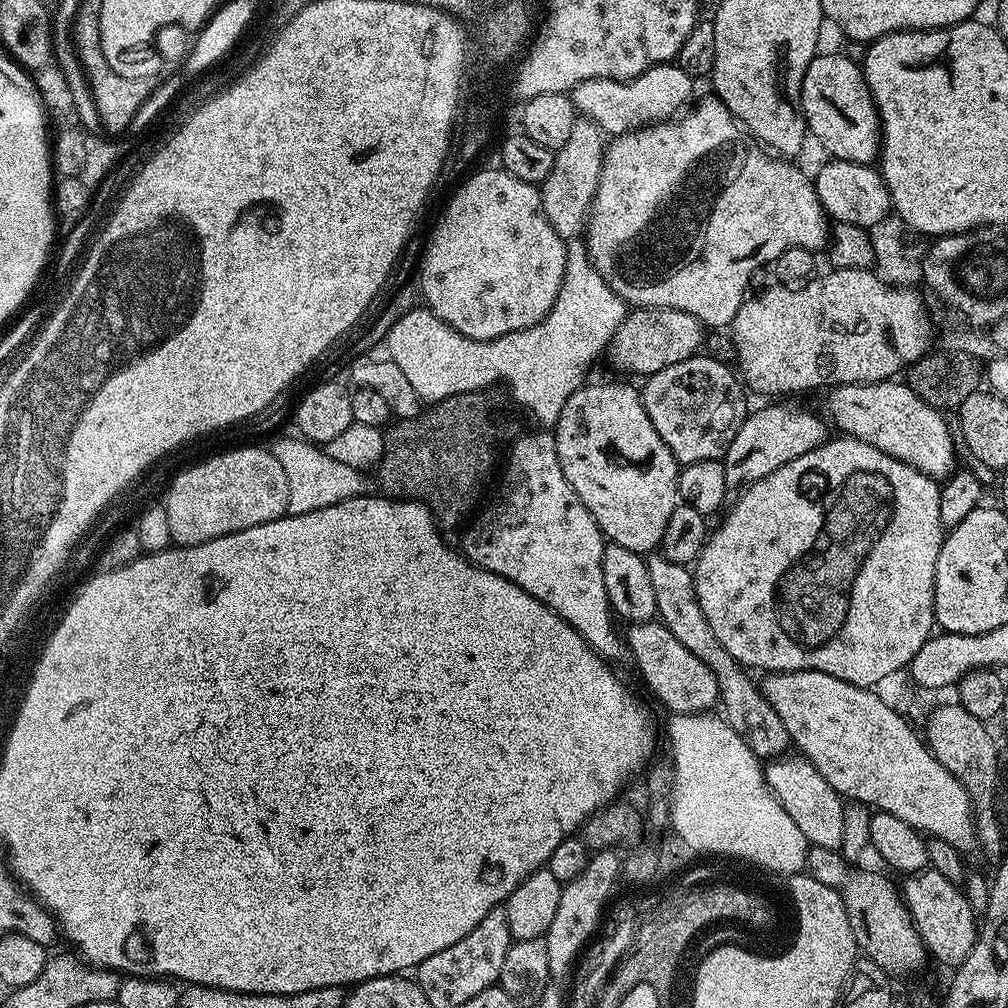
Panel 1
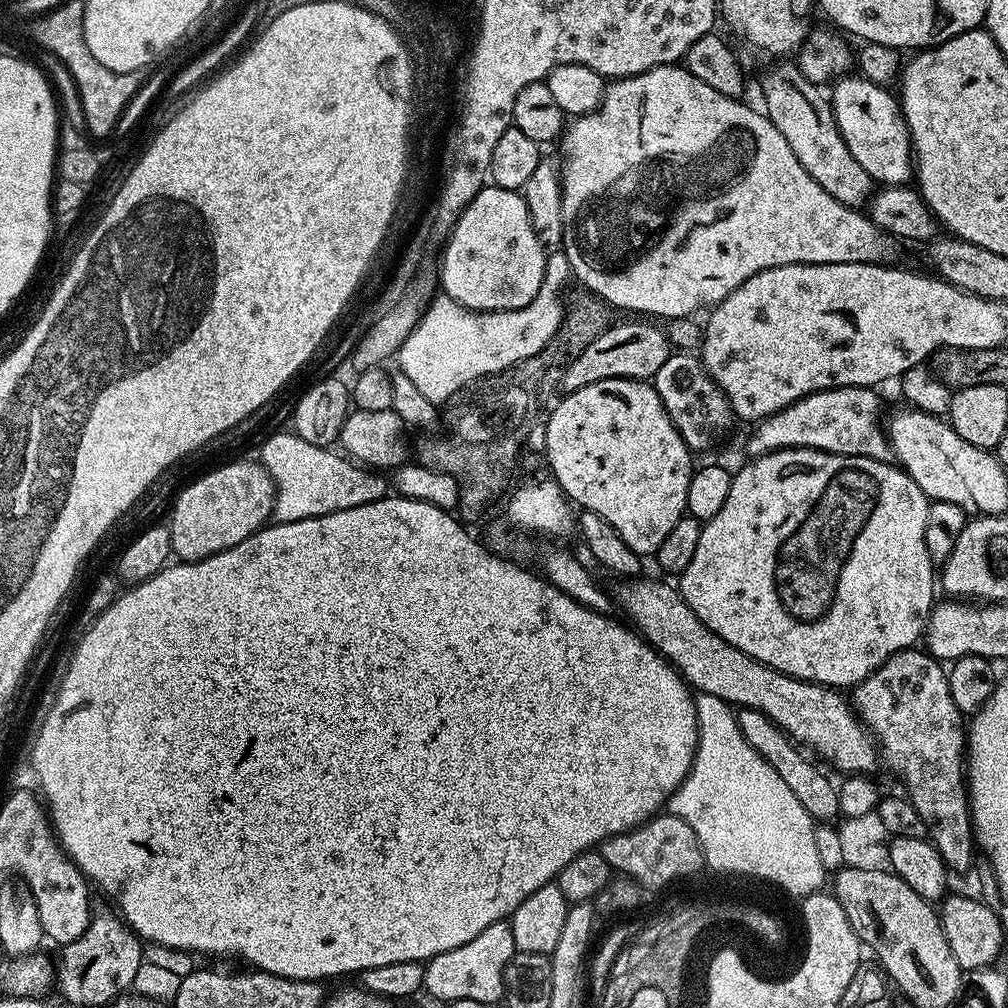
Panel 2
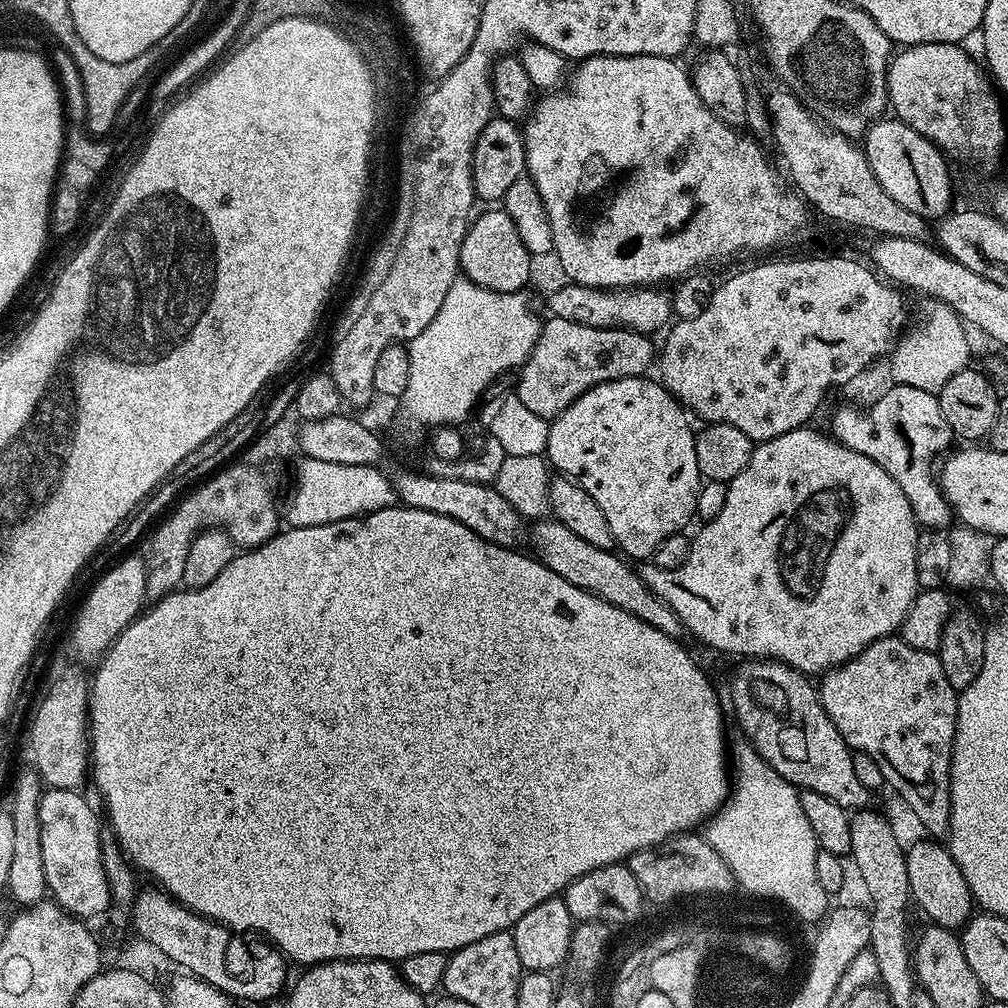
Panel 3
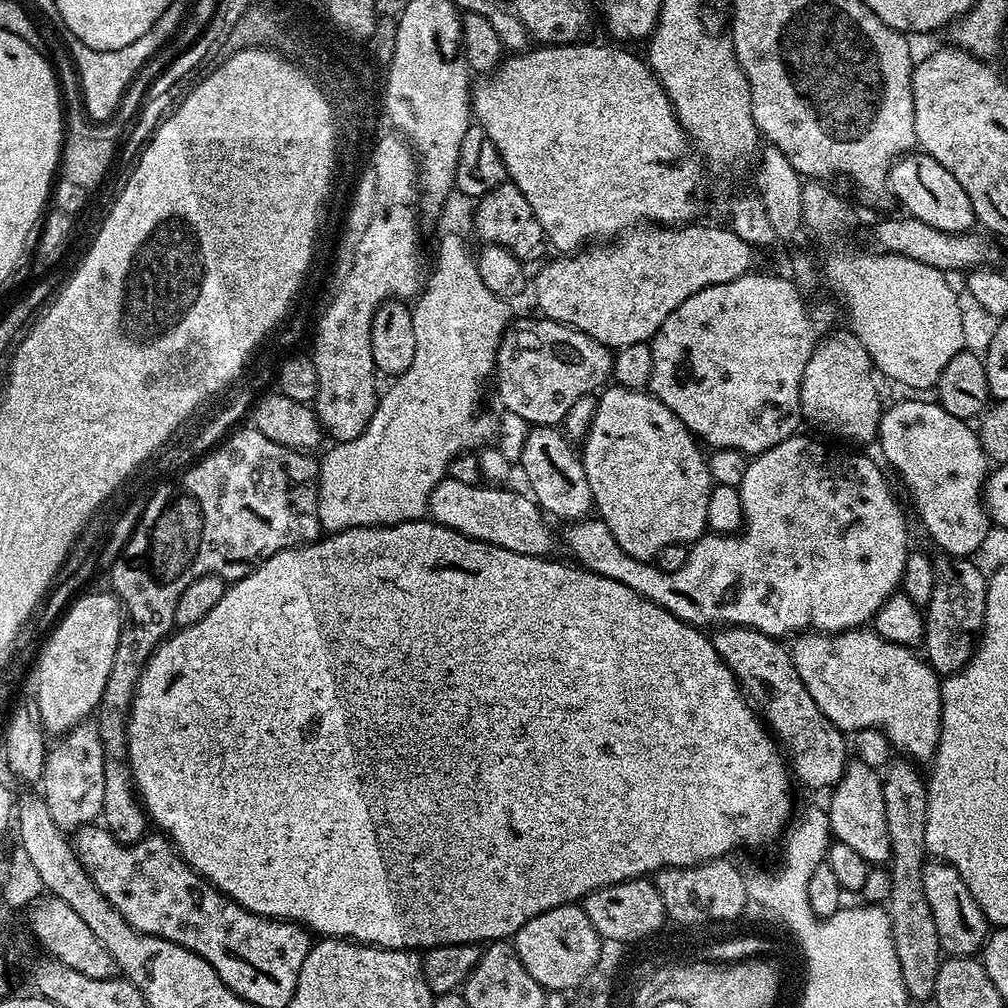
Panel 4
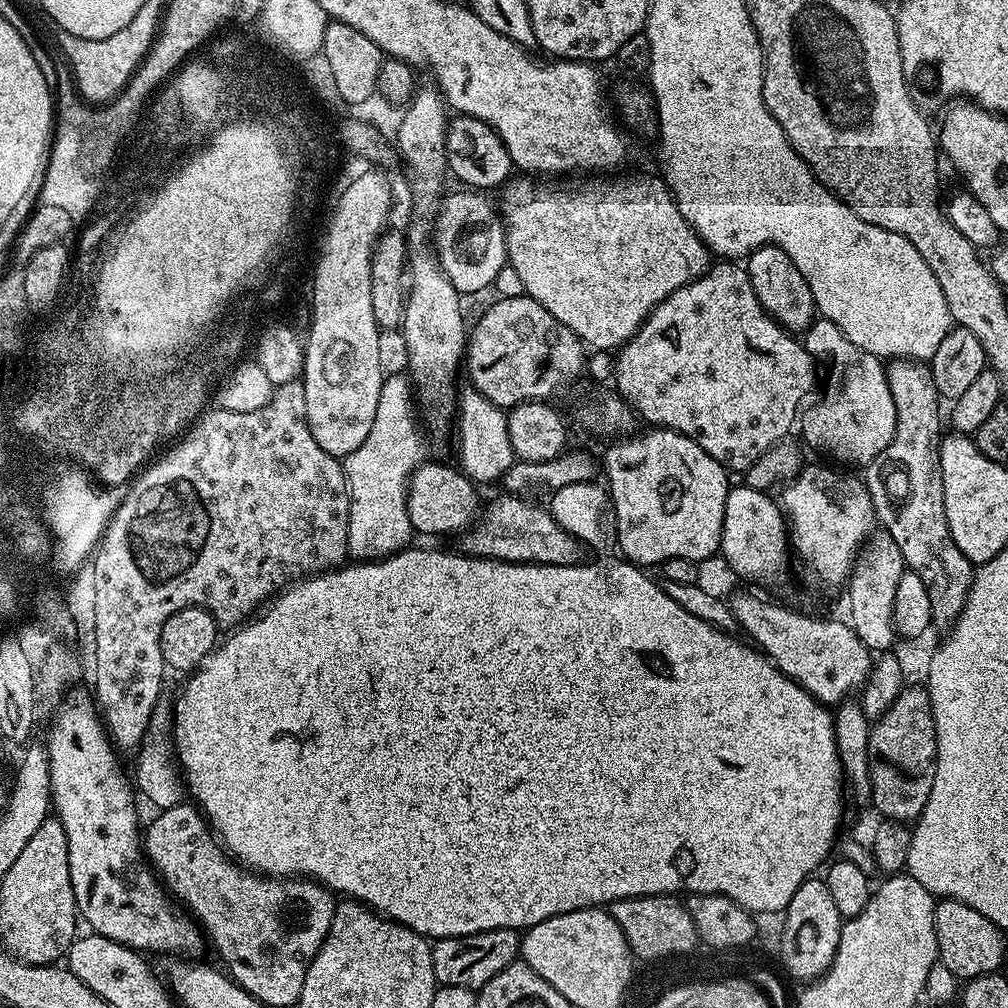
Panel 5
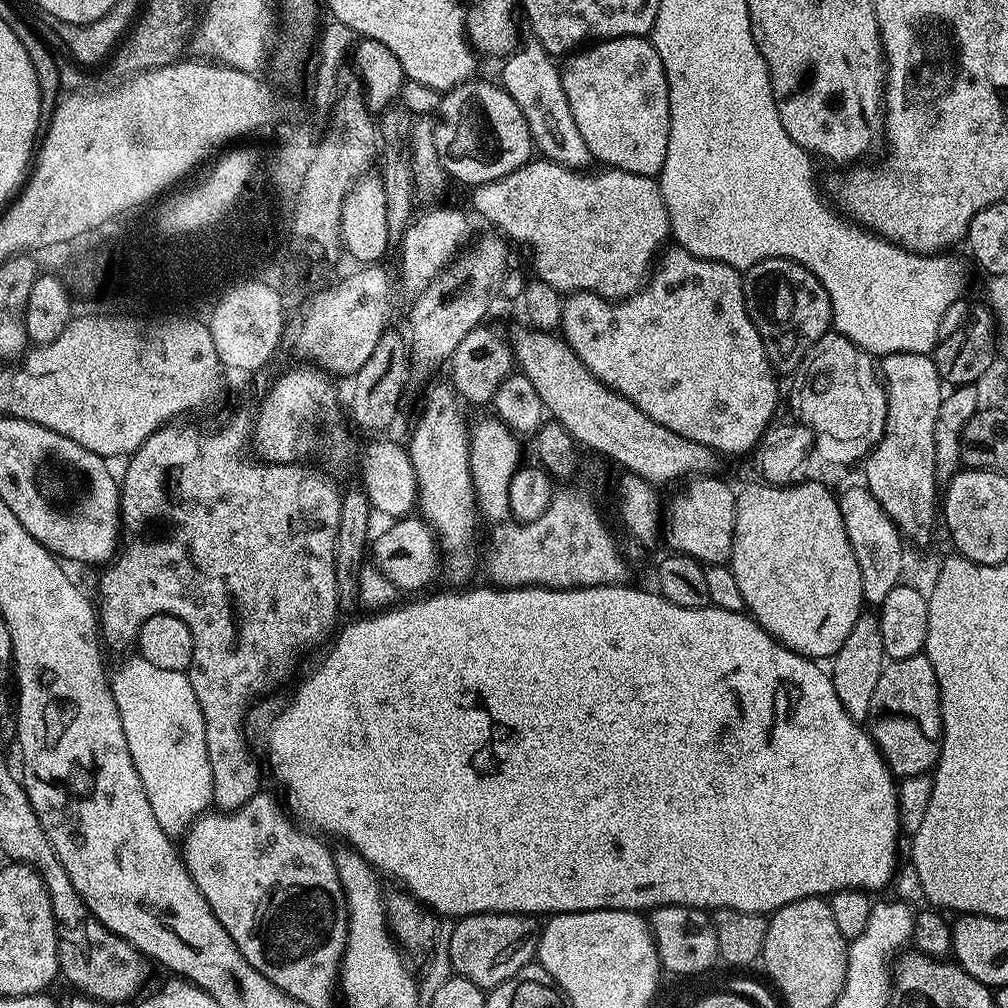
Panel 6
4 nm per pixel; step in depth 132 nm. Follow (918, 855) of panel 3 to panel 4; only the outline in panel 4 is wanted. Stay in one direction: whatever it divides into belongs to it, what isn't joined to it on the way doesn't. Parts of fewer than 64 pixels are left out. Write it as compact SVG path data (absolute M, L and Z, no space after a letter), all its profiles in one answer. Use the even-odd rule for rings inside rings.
M925 863L922 890L926 890L926 902L930 902L930 914L934 914L934 927L938 929L941 953L975 957L990 935L990 925L978 902L974 902L974 894L970 894L966 882L962 882L962 874L958 874L958 870L949 864Z

